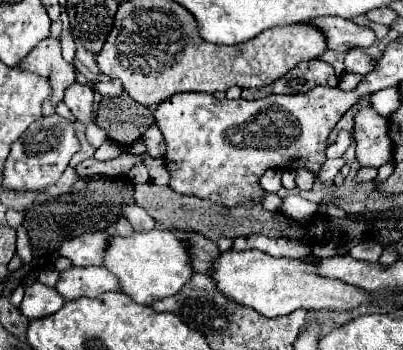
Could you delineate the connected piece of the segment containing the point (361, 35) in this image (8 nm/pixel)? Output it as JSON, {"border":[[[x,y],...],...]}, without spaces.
{"border":[[[326,16],[320,20],[308,22],[324,32],[328,50],[338,50],[338,52],[348,52],[352,48],[368,48],[376,42],[376,36],[372,30],[362,28],[354,24],[352,20],[336,18],[336,16]]]}

